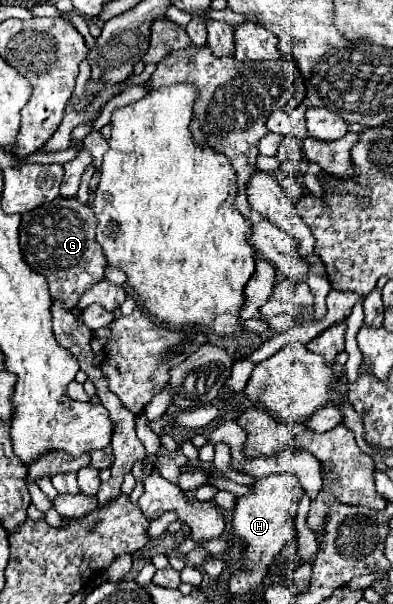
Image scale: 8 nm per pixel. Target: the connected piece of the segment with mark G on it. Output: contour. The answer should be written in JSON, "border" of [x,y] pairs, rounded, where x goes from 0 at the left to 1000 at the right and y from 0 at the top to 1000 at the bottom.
{"border":[[[142,328],[132,338],[107,338],[56,358],[51,371],[51,411],[66,437],[112,454],[137,497],[153,497],[168,513],[198,507],[198,497],[239,470],[265,464],[270,424],[239,397],[244,361],[224,338],[204,338],[198,328]]]}

